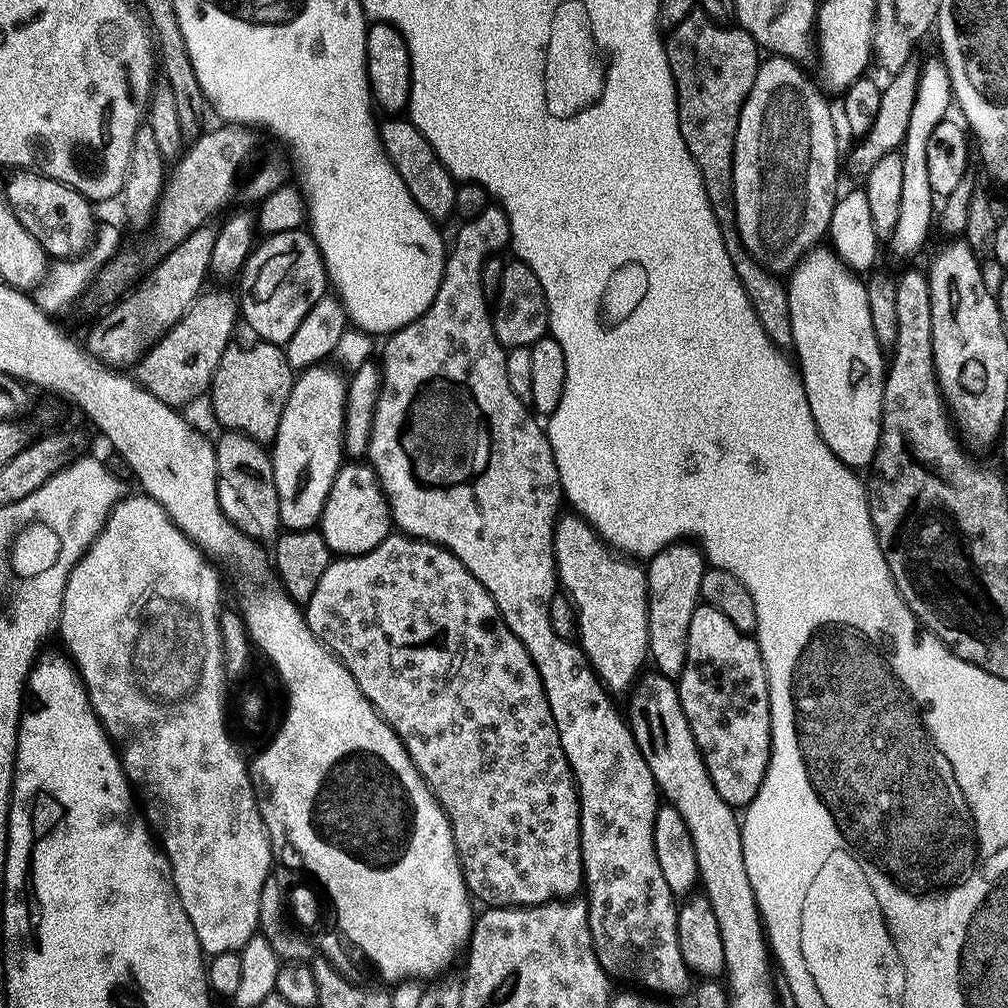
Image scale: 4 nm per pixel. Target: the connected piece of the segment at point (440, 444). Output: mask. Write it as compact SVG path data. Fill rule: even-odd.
M490 206L482 210L474 218L463 221L461 228L456 232L456 241L451 241L444 257L444 277L438 286L438 294L434 294L434 302L412 324L400 328L387 337L384 349L380 352L378 363L380 366L380 393L374 410L372 433L366 453L367 463L371 464L376 472L376 479L380 481L380 489L388 500L388 508L392 511L392 523L403 535L412 536L416 540L429 540L431 544L441 544L447 552L452 552L482 586L494 598L506 626L526 646L538 674L542 678L542 686L546 690L546 702L550 702L550 714L554 714L554 726L558 730L558 738L562 742L562 750L566 754L566 762L570 766L572 776L576 779L576 793L580 795L580 853L584 867L584 884L586 885L586 899L588 901L588 925L590 938L596 951L598 962L602 970L608 973L613 981L625 980L628 986L635 986L640 990L647 990L652 994L664 996L680 996L688 988L690 973L684 959L682 950L678 946L678 900L670 886L666 884L665 875L658 866L658 857L655 854L655 818L656 812L662 805L662 797L654 782L654 774L650 774L650 766L646 766L646 758L642 758L642 750L638 750L638 742L634 738L628 721L616 709L613 697L604 683L600 681L584 649L579 643L572 640L563 640L554 634L554 626L550 626L550 602L558 595L558 577L556 575L556 554L554 550L554 534L556 521L562 515L560 504L564 500L564 489L560 487L560 475L554 458L554 450L548 441L548 433L542 427L541 421L530 411L529 405L518 400L518 395L510 388L506 374L508 353L503 344L498 342L492 325L490 301L483 296L482 268L485 260L502 249L509 247L512 235L510 222L506 218L504 209L499 206Z

